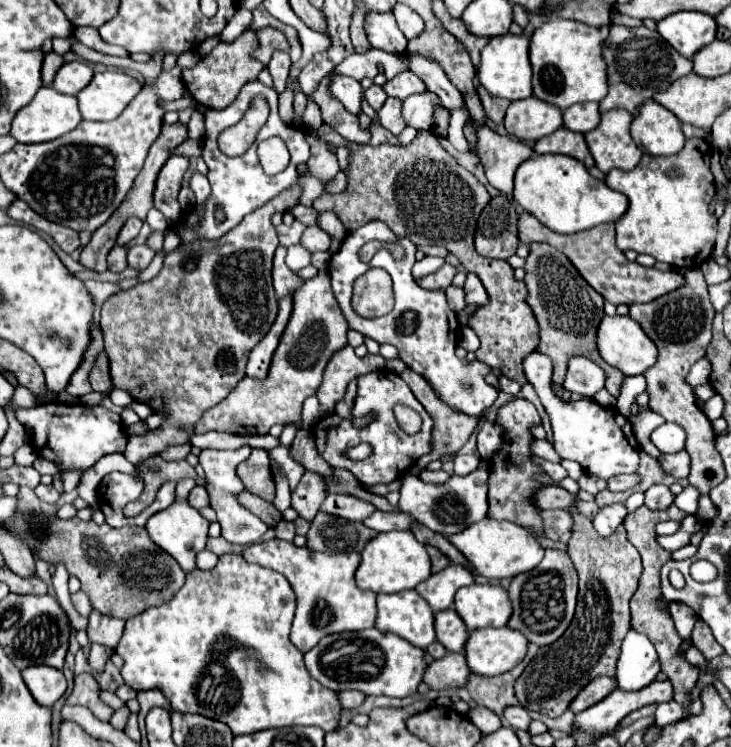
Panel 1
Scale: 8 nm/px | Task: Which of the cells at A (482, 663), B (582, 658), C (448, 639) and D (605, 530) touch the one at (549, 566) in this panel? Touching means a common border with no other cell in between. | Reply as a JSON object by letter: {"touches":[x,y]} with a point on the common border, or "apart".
{"A":{"touches":[519,632]},"B":{"touches":[576,601]},"C":"apart","D":"apart"}

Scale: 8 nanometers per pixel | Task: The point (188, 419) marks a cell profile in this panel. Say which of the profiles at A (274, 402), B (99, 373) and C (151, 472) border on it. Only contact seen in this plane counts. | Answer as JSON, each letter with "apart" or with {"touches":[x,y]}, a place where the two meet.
{"A":{"touches":[216,404]},"B":{"touches":[108,369]},"C":{"touches":[147,458]}}

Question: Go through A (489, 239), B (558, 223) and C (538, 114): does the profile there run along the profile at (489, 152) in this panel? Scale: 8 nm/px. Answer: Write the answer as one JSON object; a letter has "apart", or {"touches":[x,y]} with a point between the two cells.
{"A":{"touches":[505,196]},"B":{"touches":[514,175]},"C":{"touches":[516,138]}}

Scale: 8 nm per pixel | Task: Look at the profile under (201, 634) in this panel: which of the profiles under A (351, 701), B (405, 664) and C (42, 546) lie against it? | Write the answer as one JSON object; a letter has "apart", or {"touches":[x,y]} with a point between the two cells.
{"A":{"touches":[339,699]},"B":{"touches":[315,679]},"C":{"touches":[161,603]}}

